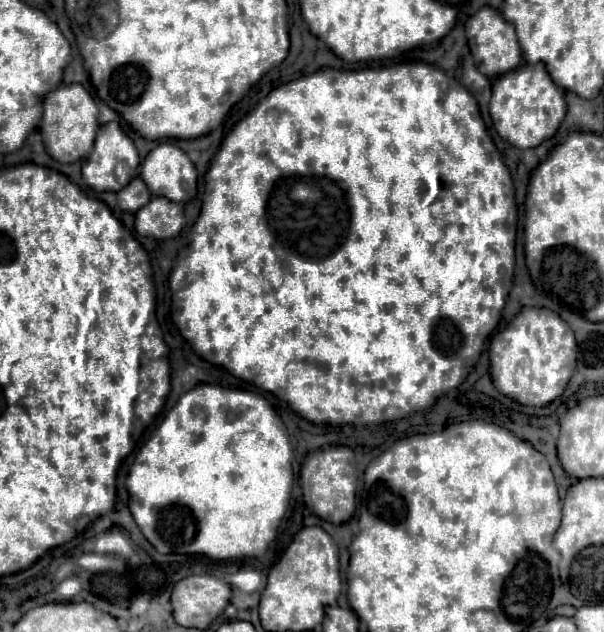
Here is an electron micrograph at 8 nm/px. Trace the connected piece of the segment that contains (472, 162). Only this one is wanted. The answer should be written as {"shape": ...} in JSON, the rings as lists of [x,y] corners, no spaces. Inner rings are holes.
{"shape":[[[399,63],[381,68],[367,68],[363,70],[342,70],[342,69],[320,69],[312,75],[300,77],[296,81],[284,83],[276,89],[272,89],[258,105],[242,121],[239,121],[230,135],[224,139],[220,151],[216,153],[216,157],[210,163],[210,169],[205,176],[204,201],[201,203],[200,212],[197,220],[192,227],[192,242],[190,254],[180,254],[177,257],[177,262],[169,279],[170,289],[172,292],[172,318],[182,337],[186,341],[190,341],[190,345],[194,347],[194,351],[198,355],[202,355],[208,363],[212,365],[220,365],[226,371],[230,371],[234,377],[254,383],[258,389],[262,391],[270,391],[274,395],[280,395],[290,407],[292,411],[296,411],[298,415],[302,415],[304,419],[308,419],[312,423],[325,424],[331,426],[340,426],[342,424],[381,424],[386,421],[396,421],[402,419],[410,413],[416,413],[420,409],[426,409],[432,405],[436,391],[438,391],[438,383],[440,377],[434,375],[434,367],[438,365],[438,361],[444,359],[464,359],[460,357],[460,351],[464,347],[468,347],[470,339],[480,339],[482,335],[488,337],[492,335],[500,322],[502,307],[506,303],[510,285],[512,285],[512,273],[514,273],[515,265],[515,239],[516,239],[516,203],[514,202],[514,185],[512,185],[512,177],[510,171],[506,169],[498,149],[492,143],[492,137],[486,133],[484,121],[480,117],[478,111],[478,103],[476,99],[460,85],[456,83],[452,77],[448,77],[444,71],[434,65],[428,63]],[[304,183],[308,187],[312,187],[318,193],[316,201],[306,201],[306,203],[294,203],[290,199],[290,185],[298,185]]]}

